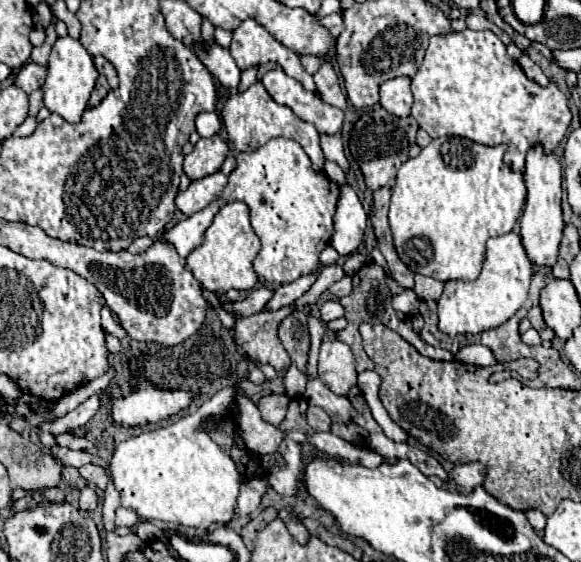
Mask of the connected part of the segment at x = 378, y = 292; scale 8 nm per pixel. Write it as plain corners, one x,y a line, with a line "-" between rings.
374,261
366,263
366,265
354,275
354,289
352,289
352,293
350,293
348,297
342,297
340,303
342,303
342,307
346,309
348,327
342,329
342,331
338,331
338,333
336,333
336,339
348,343
348,345
352,347
352,351
354,351
354,331
360,327
360,323
384,323
386,327
390,327
390,329
394,329
396,333
400,333
400,335
402,335
410,345
414,345
414,347
418,349
418,352
422,353
424,357
440,361
450,361
454,358
450,351
441,348
436,349
426,343
426,341
422,341
420,335
414,333
410,319
406,319
404,313
394,311
394,307
392,307
392,293
390,293
388,283
386,283
386,273
384,273
384,269
382,269
378,263
374,263

